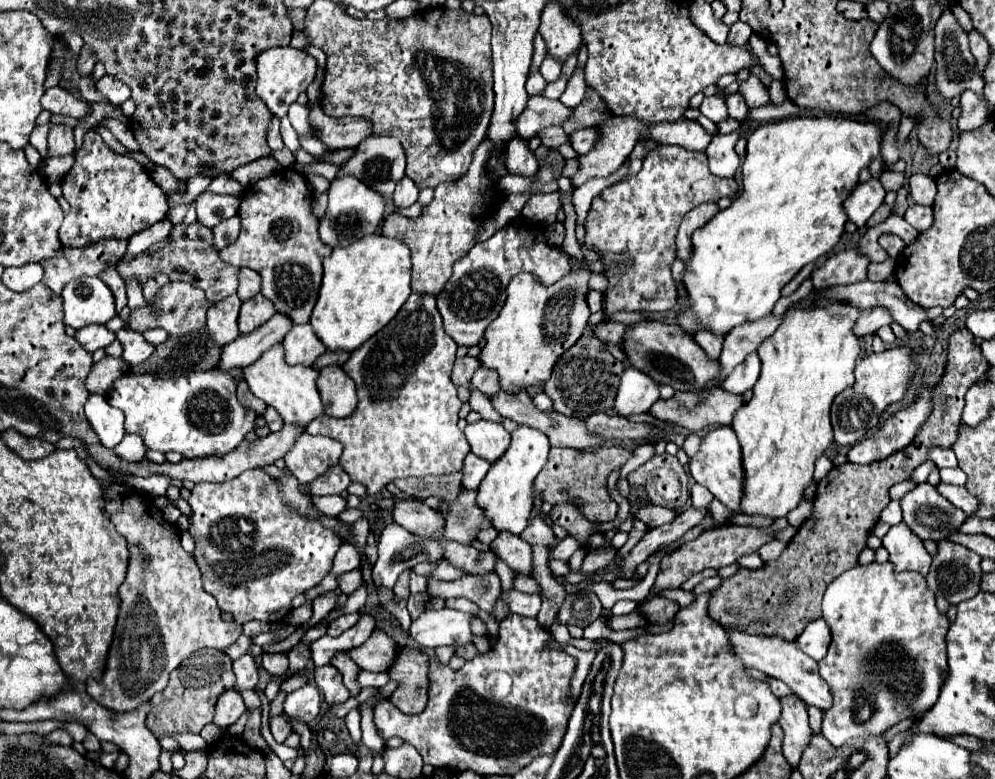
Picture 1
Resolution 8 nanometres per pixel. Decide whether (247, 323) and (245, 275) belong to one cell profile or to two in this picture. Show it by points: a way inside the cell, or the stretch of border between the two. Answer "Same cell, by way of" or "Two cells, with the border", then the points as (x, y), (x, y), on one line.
Two cells, with the border (242, 301), (249, 300), (250, 298), (256, 296), (256, 294), (261, 293)

